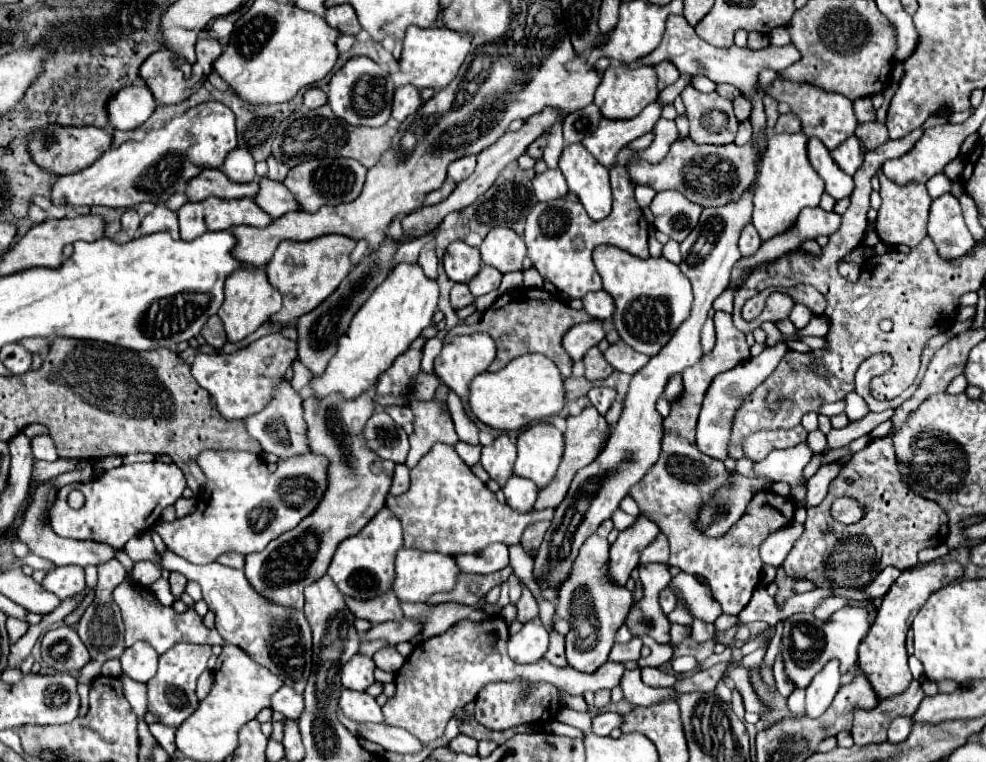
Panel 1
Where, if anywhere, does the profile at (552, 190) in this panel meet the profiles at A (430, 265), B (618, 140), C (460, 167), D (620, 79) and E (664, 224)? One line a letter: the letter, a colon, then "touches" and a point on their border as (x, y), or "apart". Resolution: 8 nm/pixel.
A: apart
B: apart
C: apart
D: apart
E: apart

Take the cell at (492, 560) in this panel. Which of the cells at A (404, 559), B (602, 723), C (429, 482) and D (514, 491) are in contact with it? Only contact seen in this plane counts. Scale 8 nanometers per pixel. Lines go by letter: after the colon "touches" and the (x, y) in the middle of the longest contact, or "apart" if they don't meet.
A: touches (456, 564)
B: apart
C: touches (483, 548)
D: apart

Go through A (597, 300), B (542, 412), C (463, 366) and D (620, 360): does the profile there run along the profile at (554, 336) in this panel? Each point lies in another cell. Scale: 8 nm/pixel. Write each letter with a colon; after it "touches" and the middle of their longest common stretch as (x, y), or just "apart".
A: touches (587, 313)
B: touches (539, 353)
C: touches (477, 332)
D: apart

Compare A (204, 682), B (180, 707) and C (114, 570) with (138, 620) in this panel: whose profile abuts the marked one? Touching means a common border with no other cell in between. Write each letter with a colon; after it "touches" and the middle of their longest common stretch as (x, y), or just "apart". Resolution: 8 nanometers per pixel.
A: apart
B: touches (186, 642)
C: touches (117, 586)

